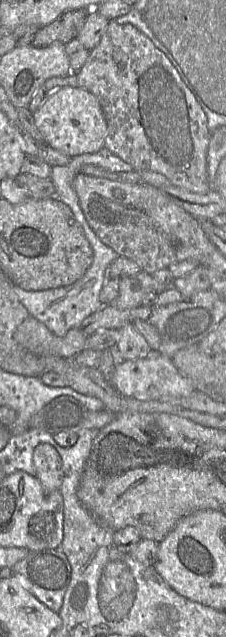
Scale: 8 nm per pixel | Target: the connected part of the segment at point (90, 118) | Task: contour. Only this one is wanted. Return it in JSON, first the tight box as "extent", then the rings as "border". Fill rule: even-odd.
{"extent":[32,86,107,157],"border":[[[65,86],[55,90],[32,115],[46,144],[70,157],[104,148],[107,135],[104,112],[96,96],[82,87]]]}

